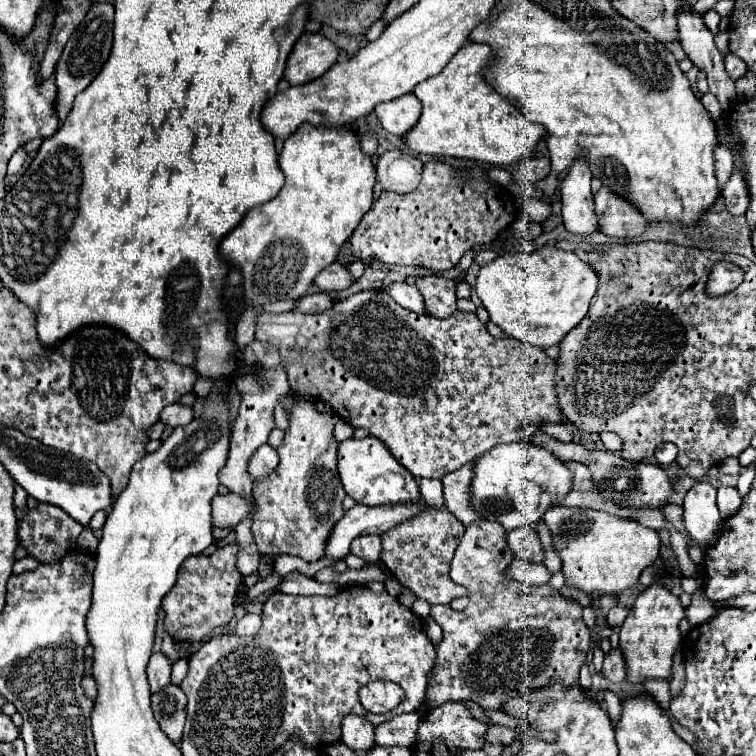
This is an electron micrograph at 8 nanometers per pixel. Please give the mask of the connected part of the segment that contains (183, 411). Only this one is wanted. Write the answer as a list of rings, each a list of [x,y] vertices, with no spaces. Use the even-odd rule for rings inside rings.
[[[171,404],[167,406],[165,410],[161,410],[161,422],[167,424],[167,426],[185,426],[189,424],[189,420],[193,418],[193,410],[187,408],[187,406],[181,406],[181,404]]]

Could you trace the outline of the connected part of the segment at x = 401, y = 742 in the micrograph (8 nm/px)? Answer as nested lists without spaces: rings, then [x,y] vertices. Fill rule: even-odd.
[[[401,714],[397,718],[391,718],[389,722],[383,722],[375,728],[375,744],[379,746],[413,746],[417,728],[419,728],[419,714]]]

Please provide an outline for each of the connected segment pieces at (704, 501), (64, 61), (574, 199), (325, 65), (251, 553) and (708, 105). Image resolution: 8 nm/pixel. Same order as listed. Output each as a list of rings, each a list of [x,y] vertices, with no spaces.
[[[695,482],[695,486],[687,492],[683,504],[685,530],[689,538],[699,542],[703,548],[713,546],[721,524],[721,516],[715,504],[715,492],[717,488],[711,482]]]
[[[105,2],[105,4],[93,4],[87,12],[87,16],[83,18],[83,22],[77,26],[77,30],[73,32],[73,36],[69,38],[69,42],[65,44],[65,50],[55,66],[55,84],[57,84],[57,100],[55,100],[55,112],[59,118],[59,124],[65,122],[67,114],[71,112],[73,100],[79,92],[83,92],[93,80],[95,76],[101,72],[103,64],[109,58],[111,52],[111,44],[113,44],[113,4]]]
[[[579,160],[569,168],[567,178],[561,182],[563,200],[563,226],[567,232],[577,236],[589,236],[599,232],[599,220],[593,206],[591,192],[591,170]]]
[[[301,34],[301,38],[295,42],[283,78],[289,84],[305,84],[321,74],[325,74],[337,60],[339,50],[337,46],[325,38],[323,34]]]
[[[251,518],[243,520],[235,527],[236,540],[239,544],[237,568],[241,576],[249,576],[249,574],[258,572],[261,560],[261,554],[257,550],[253,535],[249,532],[249,524],[251,524]]]
[[[707,92],[701,98],[701,102],[705,109],[712,115],[713,119],[717,121],[722,111],[716,96],[711,92]]]

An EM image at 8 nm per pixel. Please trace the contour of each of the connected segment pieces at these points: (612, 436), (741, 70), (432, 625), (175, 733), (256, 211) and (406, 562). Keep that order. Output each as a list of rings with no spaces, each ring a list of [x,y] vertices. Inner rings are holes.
[[[603,431],[599,436],[609,452],[621,452],[621,450],[623,450],[623,440],[621,440],[617,434]]]
[[[731,52],[725,56],[725,60],[723,60],[723,62],[725,62],[725,70],[729,72],[729,76],[731,76],[733,80],[737,80],[739,76],[743,76],[743,74],[747,72],[745,62],[743,62],[741,58],[737,58],[735,54],[731,54]]]
[[[429,616],[429,618],[425,618],[425,632],[427,632],[427,636],[431,638],[431,642],[435,642],[435,644],[443,638],[439,624],[437,624],[431,616]]]
[[[169,684],[165,690],[157,692],[151,696],[151,708],[153,716],[157,718],[161,730],[167,734],[171,742],[179,742],[183,734],[183,724],[185,724],[185,708],[187,708],[187,698],[181,692],[179,686]]]
[[[299,126],[297,132],[285,140],[283,152],[279,154],[279,166],[285,172],[285,186],[281,192],[273,200],[251,208],[241,224],[221,242],[221,256],[243,272],[247,304],[267,304],[287,298],[297,300],[305,296],[315,276],[337,258],[339,248],[351,238],[353,230],[373,204],[373,186],[377,182],[375,166],[371,156],[361,152],[359,138],[349,128]]]
[[[447,506],[429,508],[421,516],[415,516],[381,536],[383,550],[380,560],[417,598],[429,604],[449,604],[453,598],[467,594],[463,586],[449,578],[449,564],[463,532],[465,526],[447,510]]]

